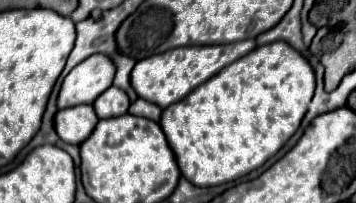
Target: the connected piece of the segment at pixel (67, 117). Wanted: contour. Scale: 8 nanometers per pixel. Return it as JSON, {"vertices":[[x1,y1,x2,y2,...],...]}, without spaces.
{"vertices":[[90,104,66,108,62,112,56,112,54,116,56,134,66,144,82,144,90,136,96,124,98,124,98,116]]}

